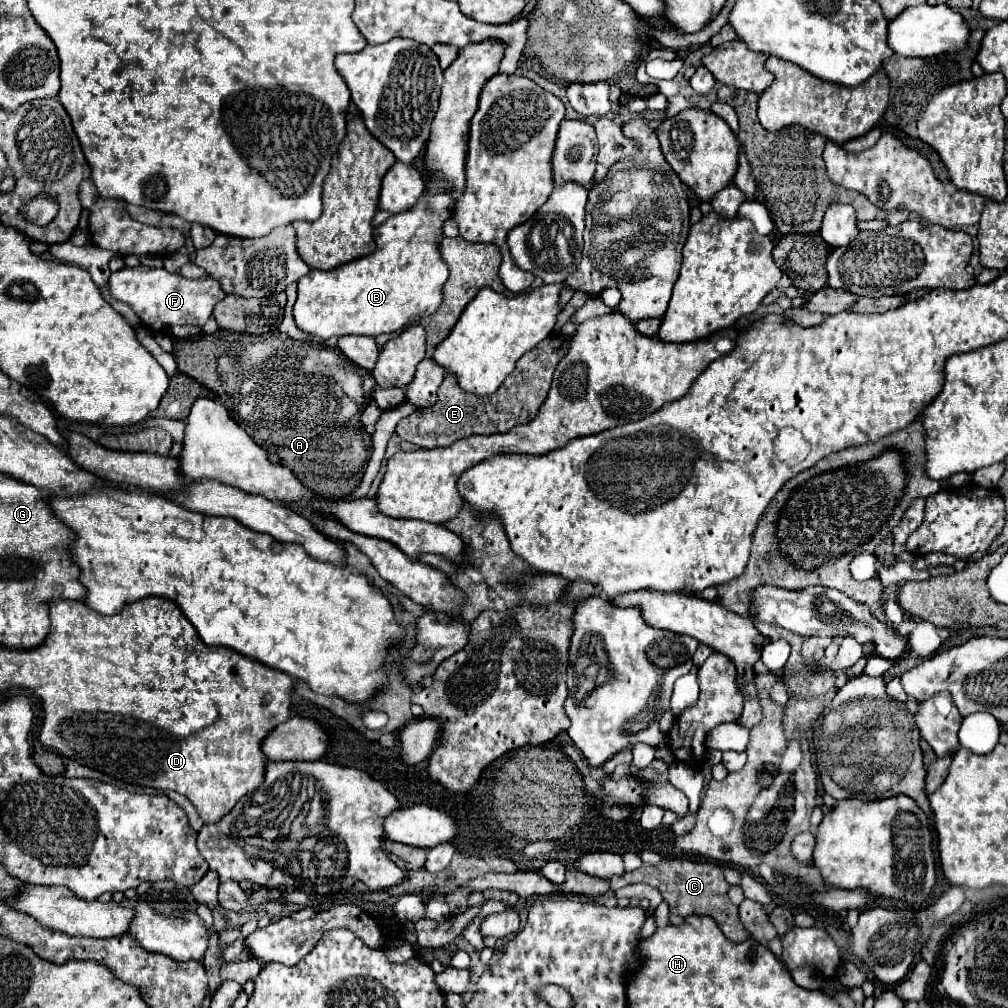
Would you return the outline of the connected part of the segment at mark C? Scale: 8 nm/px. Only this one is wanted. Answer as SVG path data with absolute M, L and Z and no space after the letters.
M664 859L658 865L642 863L640 869L630 871L630 873L626 871L624 875L610 879L610 887L614 891L618 887L628 885L628 883L648 883L648 885L658 887L662 891L664 901L670 903L670 923L672 925L680 925L688 915L694 915L694 913L696 915L710 915L712 919L716 919L722 933L730 941L744 941L746 937L750 937L738 919L738 907L732 905L732 901L726 895L730 885L726 883L724 873L722 873L722 865L718 865L718 863L688 861L688 859Z

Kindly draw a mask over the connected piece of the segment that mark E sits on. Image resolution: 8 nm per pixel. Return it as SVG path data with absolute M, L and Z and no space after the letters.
M552 335L544 339L516 363L516 369L506 377L504 385L500 385L498 391L488 397L478 397L462 391L456 377L452 373L446 373L444 383L438 389L438 401L432 407L426 407L424 411L408 419L402 419L396 427L396 433L404 441L414 443L420 449L436 449L436 447L450 447L454 441L474 433L480 435L506 433L516 425L528 423L544 403L552 383L554 369L558 361L566 355L566 349L568 341L562 335Z

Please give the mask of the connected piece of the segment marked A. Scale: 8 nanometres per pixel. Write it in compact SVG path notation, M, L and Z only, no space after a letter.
M218 331L214 335L202 335L186 341L176 339L172 355L178 363L178 371L182 373L176 373L170 379L170 387L156 409L160 417L186 421L186 417L190 415L190 405L194 405L196 399L220 397L224 407L228 407L230 415L240 423L240 427L246 429L246 433L268 453L276 453L280 461L298 477L298 481L302 481L302 485L306 485L308 489L314 489L318 497L340 499L352 493L350 481L356 477L360 479L360 467L364 473L372 455L372 437L360 423L360 417L370 401L368 393L372 393L374 389L370 387L374 379L370 379L372 375L366 369L350 363L340 351L324 345L324 341L296 341L280 335L278 331L270 331L266 335Z

